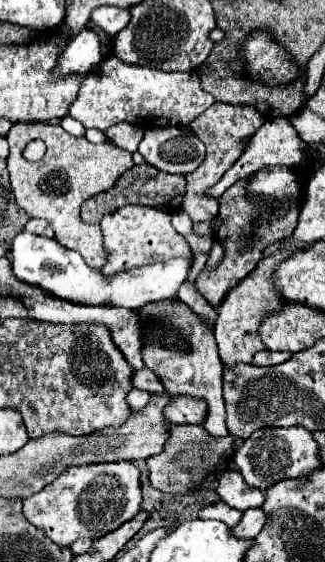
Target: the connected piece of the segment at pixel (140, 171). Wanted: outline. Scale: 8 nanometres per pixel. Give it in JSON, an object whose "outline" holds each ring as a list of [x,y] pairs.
{"outline":[[[143,162],[139,166],[133,166],[131,170],[127,170],[119,180],[117,186],[113,186],[113,190],[107,190],[107,194],[99,194],[89,198],[83,206],[81,206],[81,218],[85,222],[99,222],[103,216],[113,214],[115,210],[119,210],[125,204],[139,204],[139,206],[149,206],[149,208],[159,208],[167,214],[173,214],[179,210],[181,206],[181,198],[185,194],[185,176],[183,174],[165,174],[161,170],[157,170],[155,166]]]}

